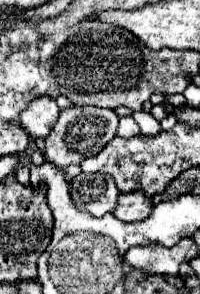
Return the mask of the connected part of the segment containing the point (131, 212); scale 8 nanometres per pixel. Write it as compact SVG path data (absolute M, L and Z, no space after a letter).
M130 192L130 194L120 194L116 210L112 214L124 222L138 222L148 218L150 212L152 212L150 200L142 192Z

